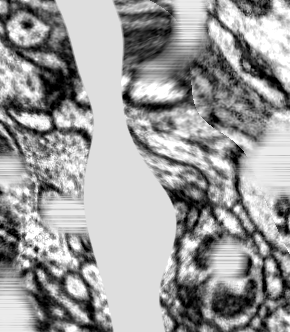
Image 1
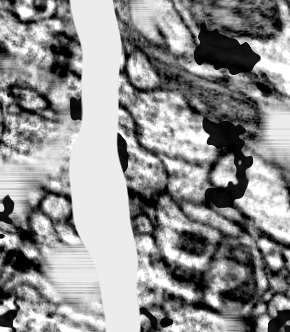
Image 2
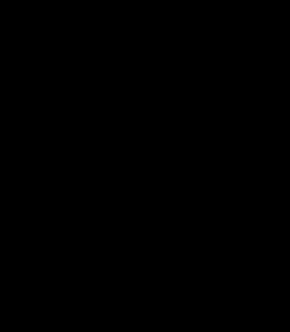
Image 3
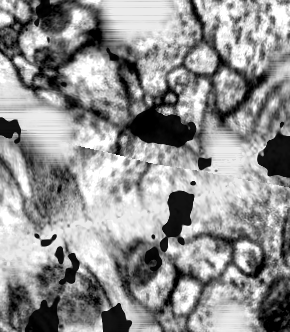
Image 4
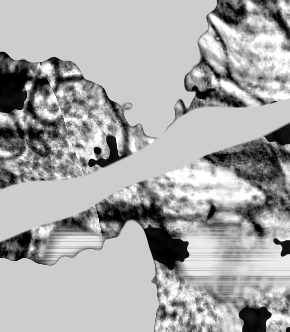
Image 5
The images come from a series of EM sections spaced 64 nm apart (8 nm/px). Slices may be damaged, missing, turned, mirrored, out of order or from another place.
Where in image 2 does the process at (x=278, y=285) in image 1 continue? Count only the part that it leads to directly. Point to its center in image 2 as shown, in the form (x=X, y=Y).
(x=274, y=261)

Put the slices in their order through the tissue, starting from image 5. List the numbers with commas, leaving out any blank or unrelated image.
5, 4, 2, 1

